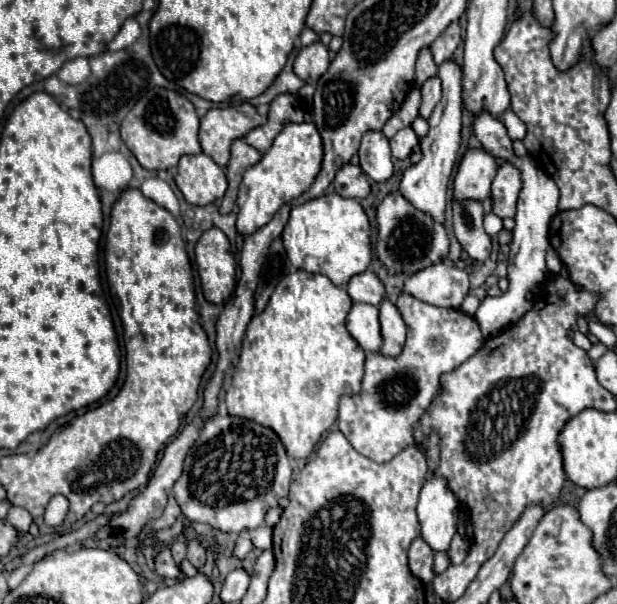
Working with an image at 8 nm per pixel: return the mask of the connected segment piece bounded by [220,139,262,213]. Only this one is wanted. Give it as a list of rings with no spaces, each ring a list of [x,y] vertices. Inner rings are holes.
[[[236,139],[232,143],[232,155],[230,155],[230,163],[226,167],[226,177],[228,177],[228,189],[226,195],[222,199],[220,205],[220,213],[230,213],[234,203],[236,203],[236,193],[238,193],[238,185],[242,181],[242,175],[248,167],[256,165],[262,159],[262,155],[250,147],[244,139]]]

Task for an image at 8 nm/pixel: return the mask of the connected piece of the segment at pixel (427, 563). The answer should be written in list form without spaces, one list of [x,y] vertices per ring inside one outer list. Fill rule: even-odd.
[[[420,537],[410,545],[408,565],[410,565],[410,571],[412,571],[422,583],[428,583],[428,581],[434,579],[432,557],[434,557],[434,551],[432,551]]]

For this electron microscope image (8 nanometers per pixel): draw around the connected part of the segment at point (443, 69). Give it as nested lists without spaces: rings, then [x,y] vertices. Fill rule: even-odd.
[[[446,59],[438,67],[438,77],[442,81],[442,99],[436,105],[434,113],[428,119],[430,131],[426,137],[420,139],[420,151],[422,161],[418,165],[412,165],[404,171],[400,181],[400,193],[420,211],[430,213],[436,221],[444,223],[444,207],[446,207],[446,191],[448,191],[448,179],[452,175],[452,169],[458,159],[458,149],[462,143],[462,71],[460,65],[452,59]]]

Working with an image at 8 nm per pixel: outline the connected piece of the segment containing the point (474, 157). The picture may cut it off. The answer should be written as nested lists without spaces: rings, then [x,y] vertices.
[[[468,149],[454,177],[454,201],[484,201],[496,175],[496,159],[484,149]]]

